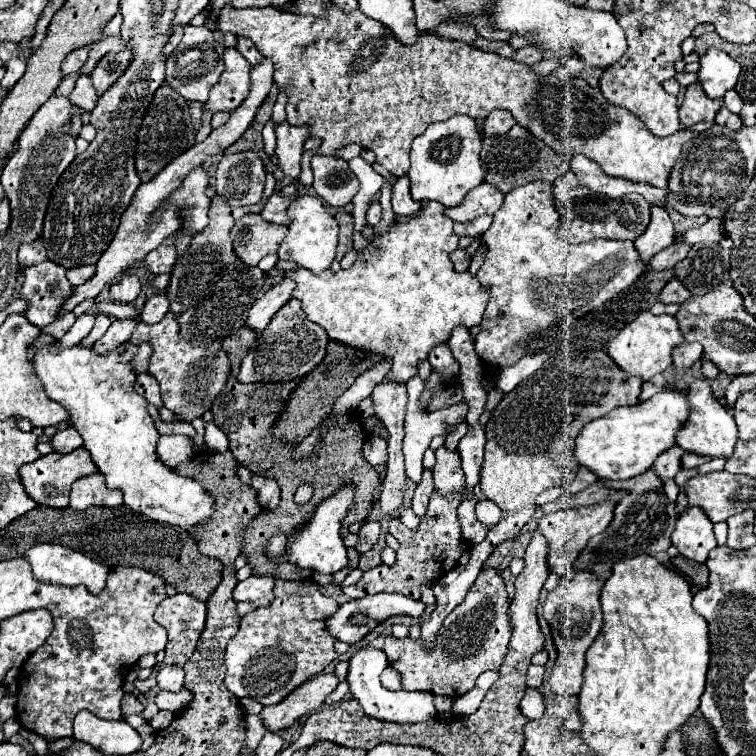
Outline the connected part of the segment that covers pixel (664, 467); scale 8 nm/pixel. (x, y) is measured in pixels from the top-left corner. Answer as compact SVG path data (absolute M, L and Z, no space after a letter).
M676 446L676 448L672 448L672 452L664 452L664 456L658 456L658 460L656 460L656 464L654 464L654 472L656 472L656 476L662 480L662 482L666 482L666 480L672 480L672 478L676 478L676 474L680 472L680 458L682 458L682 454L684 454L684 450L680 448L680 446Z

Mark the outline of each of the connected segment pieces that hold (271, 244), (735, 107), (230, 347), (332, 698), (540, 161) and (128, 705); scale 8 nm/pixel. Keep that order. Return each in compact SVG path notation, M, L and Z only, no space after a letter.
M250 214L234 222L230 238L236 256L248 266L258 266L258 262L266 254L276 252L286 232L288 232L286 226L268 224L258 214Z
M728 90L726 94L724 94L724 106L730 110L730 112L734 112L734 114L738 114L740 112L740 108L742 108L742 98L738 96L738 92L736 90Z
M240 328L236 334L224 338L222 346L228 354L230 360L230 376L238 376L238 368L240 368L240 360L246 356L248 348L254 344L256 340L256 332L252 332L250 328Z
M345 680L337 686L336 690L334 690L330 696L328 696L326 704L336 704L336 702L340 702L342 698L346 698L346 696L348 696L348 692L350 692L349 684Z
M520 124L512 126L502 136L482 136L482 164L486 168L486 182L500 188L504 194L510 192L516 186L544 180L554 182L558 176L562 176L568 170L568 158L556 154L552 148L548 148L544 142L534 138L526 128Z
M124 694L122 698L122 716L132 716L132 714L142 714L144 706L138 702L138 698L134 694Z

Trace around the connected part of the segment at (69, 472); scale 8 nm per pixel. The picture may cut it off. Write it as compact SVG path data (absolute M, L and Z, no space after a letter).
M78 448L70 454L46 454L46 456L40 456L38 460L34 460L34 462L30 462L30 464L24 464L20 468L20 482L26 490L26 494L36 504L44 504L44 506L52 506L52 508L66 508L72 482L82 478L82 476L88 476L96 470L98 468L92 462L92 458L88 456L88 450Z

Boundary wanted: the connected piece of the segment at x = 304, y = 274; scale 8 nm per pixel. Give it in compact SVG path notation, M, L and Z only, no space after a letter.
M430 200L424 204L416 218L406 222L394 222L388 232L376 234L374 226L366 224L362 236L368 238L366 248L358 250L356 262L348 270L332 272L330 268L322 274L310 274L304 268L282 272L284 280L294 280L294 298L302 302L302 310L310 322L320 324L330 340L344 342L354 348L368 348L372 352L382 352L392 364L386 374L392 382L406 384L418 374L418 364L428 358L434 346L446 344L456 326L480 326L484 306L488 302L488 290L478 282L474 274L456 272L450 262L450 254L457 249L458 236L452 232L452 220L444 214L444 206Z

